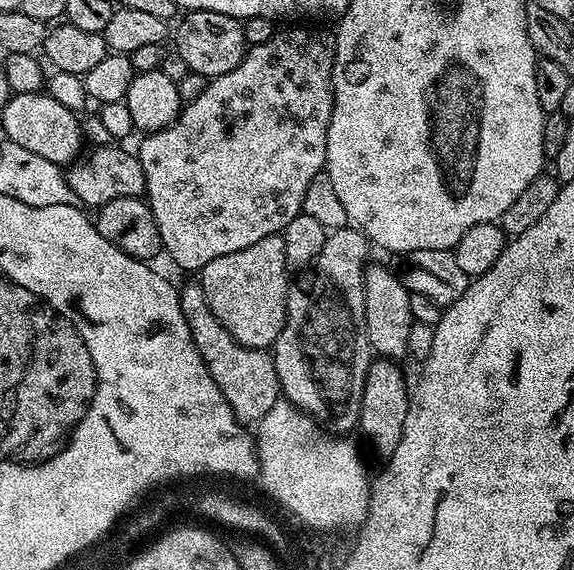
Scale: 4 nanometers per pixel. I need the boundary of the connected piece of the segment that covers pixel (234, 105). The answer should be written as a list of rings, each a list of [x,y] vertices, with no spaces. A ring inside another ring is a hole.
[[[294,25],[291,31],[282,31],[282,29],[275,30],[272,38],[268,41],[264,41],[264,45],[256,45],[250,47],[242,63],[236,65],[236,69],[232,69],[232,73],[224,73],[220,77],[210,80],[208,89],[204,89],[204,93],[200,93],[200,97],[196,97],[196,101],[185,104],[182,108],[182,112],[178,114],[177,119],[170,124],[169,127],[165,127],[163,131],[155,131],[147,134],[146,139],[142,144],[136,148],[136,154],[140,161],[140,165],[143,166],[144,181],[146,182],[146,191],[144,198],[149,203],[152,209],[152,217],[156,217],[156,225],[160,229],[160,237],[162,238],[162,245],[165,254],[170,254],[170,259],[178,267],[183,267],[186,271],[194,271],[194,273],[201,272],[204,265],[208,265],[208,261],[216,261],[216,257],[224,257],[224,253],[236,253],[236,249],[248,249],[248,245],[256,245],[256,241],[260,241],[264,237],[269,235],[277,235],[283,231],[288,225],[288,221],[292,221],[292,217],[296,217],[302,210],[302,202],[304,201],[304,193],[308,193],[308,185],[312,181],[312,177],[316,177],[324,170],[326,165],[326,146],[328,145],[328,125],[330,124],[330,118],[332,117],[332,105],[334,104],[334,86],[332,85],[332,69],[334,68],[334,36],[328,30],[321,31],[320,28],[314,27],[310,32],[306,32],[304,28],[298,27],[302,25]]]

